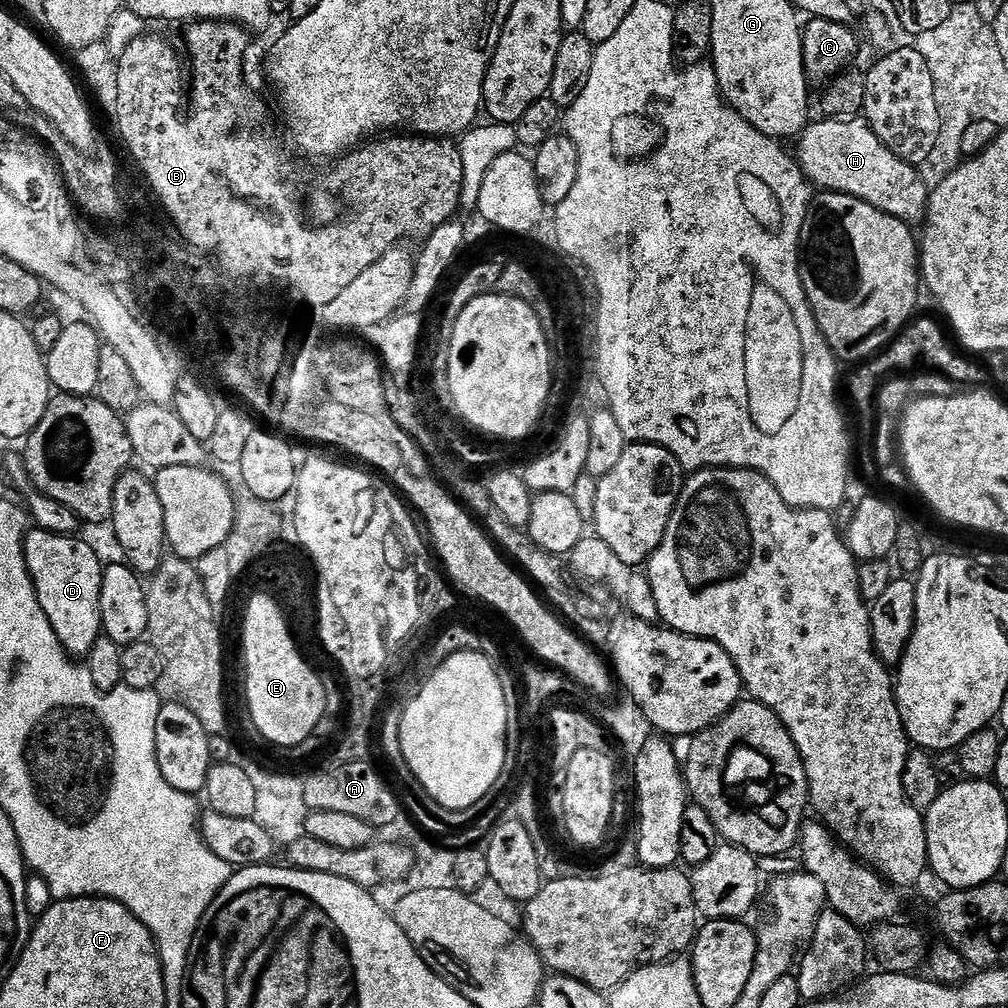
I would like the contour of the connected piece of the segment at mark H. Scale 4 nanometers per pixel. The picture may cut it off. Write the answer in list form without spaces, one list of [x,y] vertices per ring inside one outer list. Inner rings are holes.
[[[820,118],[817,124],[816,121],[809,123],[800,133],[798,143],[798,163],[817,189],[850,194],[909,226],[919,225],[925,219],[930,195],[925,177],[902,158],[896,157],[863,119]]]

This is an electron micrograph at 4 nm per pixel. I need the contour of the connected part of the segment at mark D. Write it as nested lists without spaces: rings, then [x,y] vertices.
[[[32,530],[24,537],[24,557],[38,594],[38,602],[54,626],[54,634],[73,658],[87,657],[94,642],[101,639],[100,595],[104,568],[96,552],[75,535],[59,536],[53,532]]]

